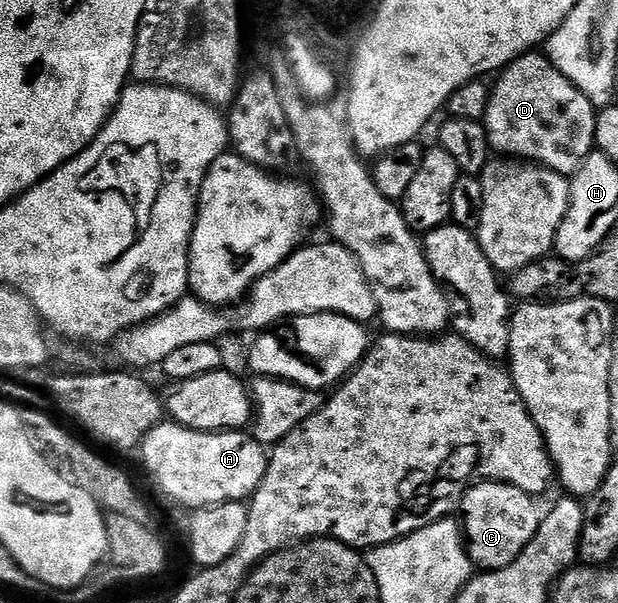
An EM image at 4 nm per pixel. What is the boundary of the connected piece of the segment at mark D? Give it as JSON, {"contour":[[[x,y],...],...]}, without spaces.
{"contour":[[[527,52],[514,59],[509,66],[505,67],[497,75],[498,83],[493,83],[490,91],[490,103],[488,104],[488,112],[484,119],[484,125],[488,132],[488,140],[490,141],[490,149],[495,155],[498,156],[509,156],[514,160],[525,160],[528,162],[535,163],[540,166],[546,166],[549,170],[554,170],[558,174],[565,174],[572,176],[582,166],[582,161],[590,155],[595,149],[596,143],[594,141],[594,133],[596,132],[596,120],[598,119],[595,106],[572,85],[571,82],[557,70],[552,63],[550,63],[549,57],[542,52]]]}

